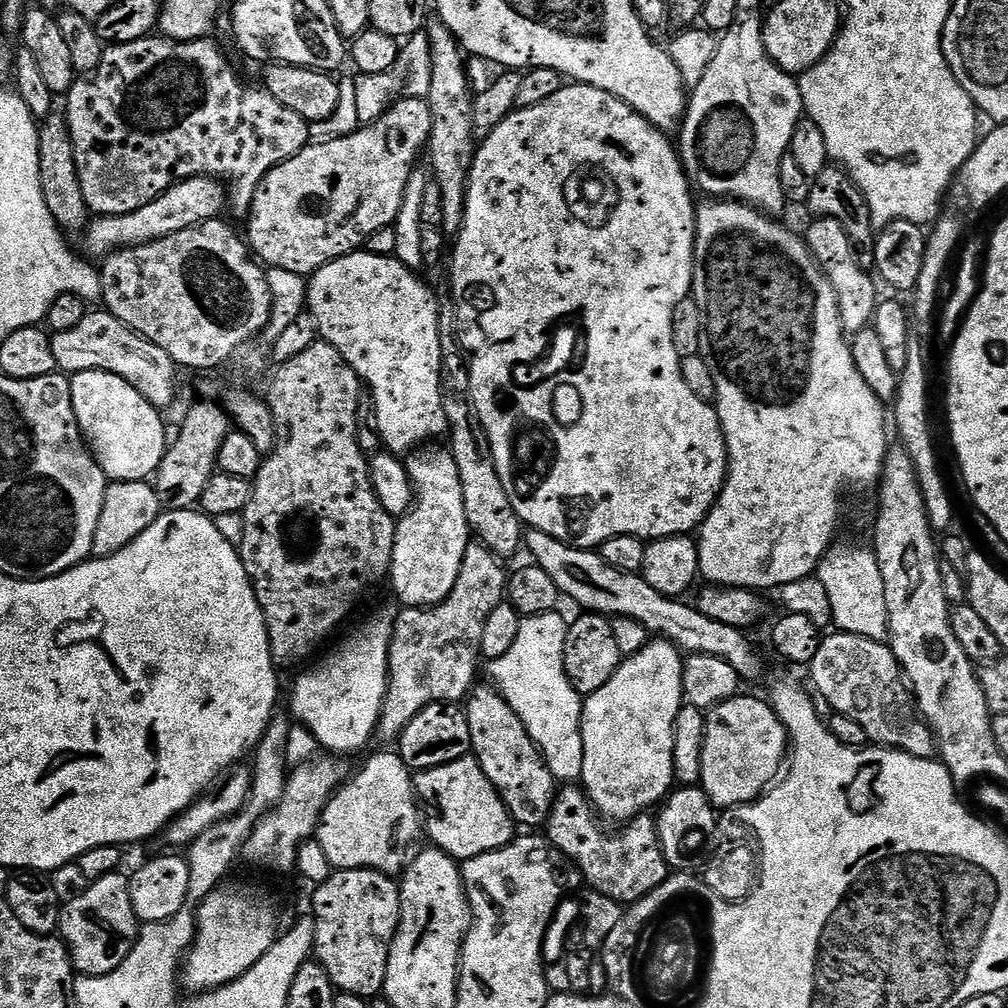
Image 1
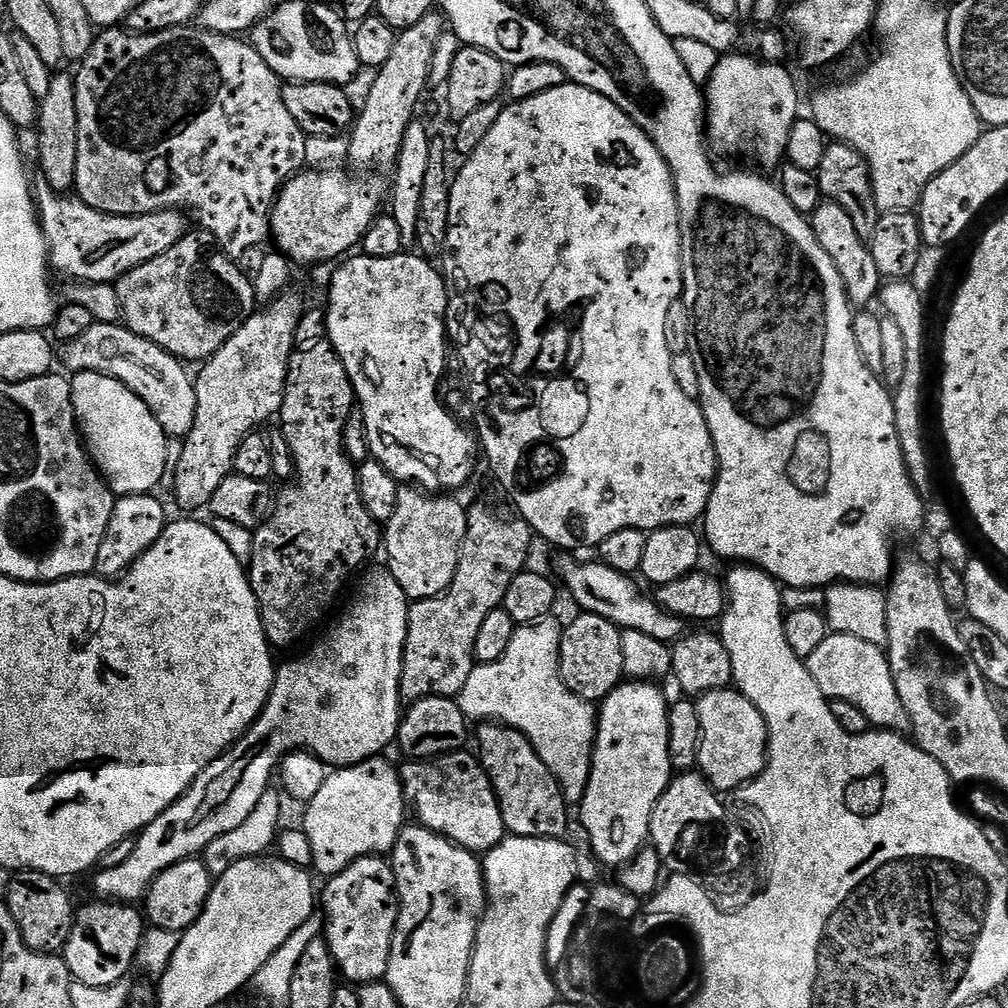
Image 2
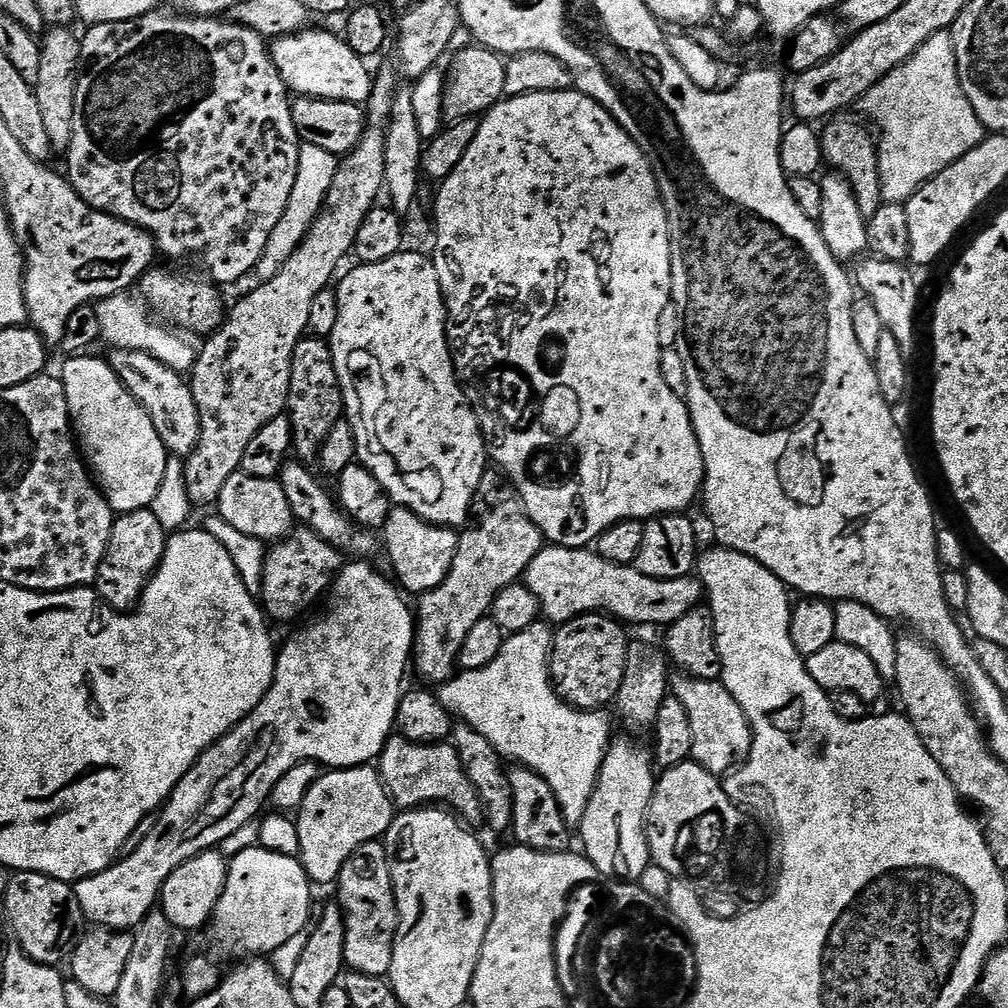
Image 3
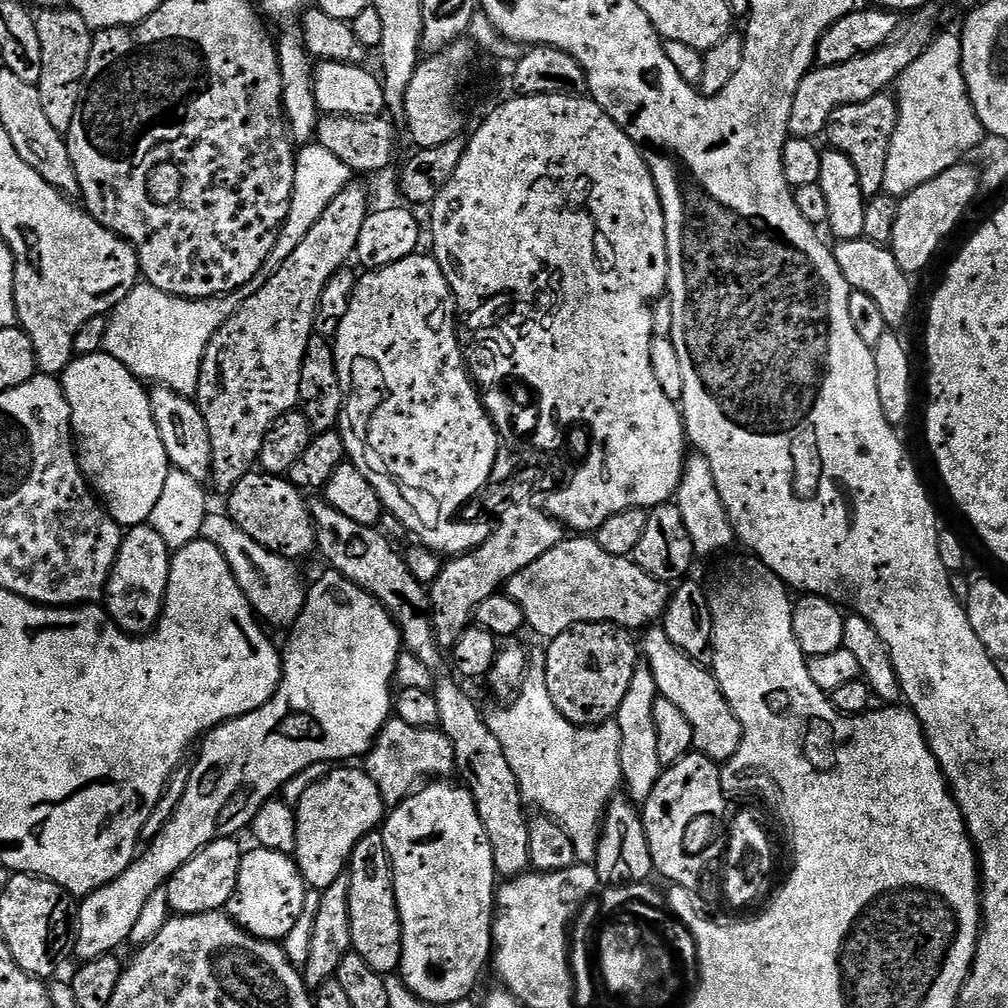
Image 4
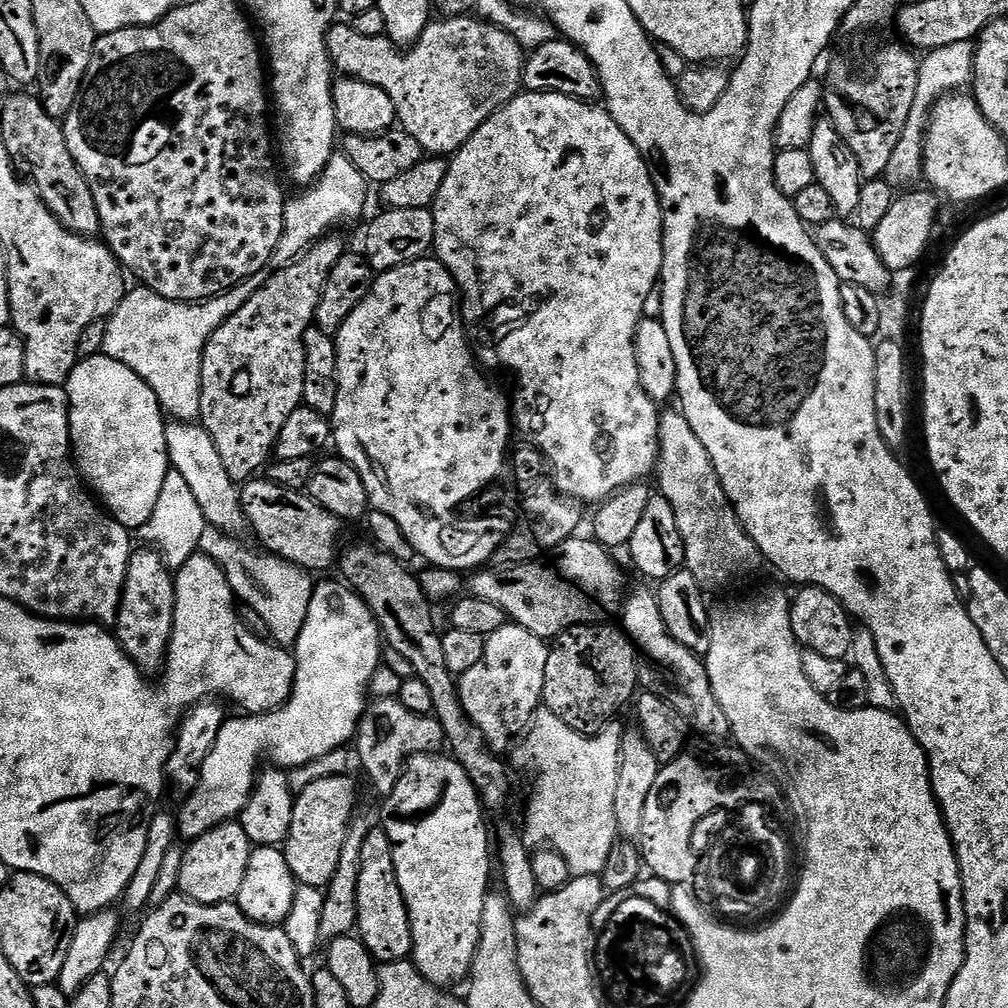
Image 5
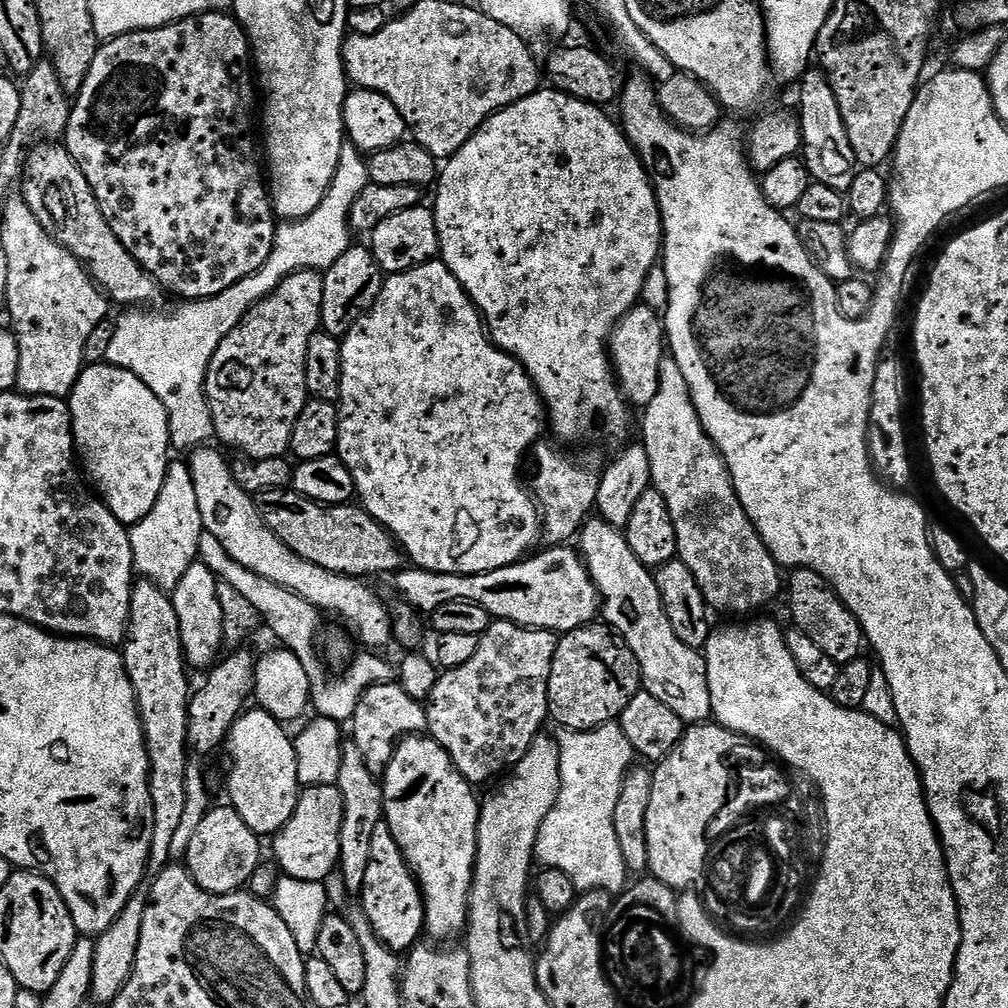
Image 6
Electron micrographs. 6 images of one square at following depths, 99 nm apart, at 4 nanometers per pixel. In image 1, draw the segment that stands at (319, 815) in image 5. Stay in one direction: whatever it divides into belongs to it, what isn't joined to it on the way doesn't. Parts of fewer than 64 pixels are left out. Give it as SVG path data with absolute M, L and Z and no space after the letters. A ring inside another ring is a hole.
M399 751L376 752L360 768L356 777L349 779L328 801L320 820L318 839L333 869L373 868L393 878L405 871L410 853L417 847L416 839L422 836L422 808L418 803L413 773L402 762Z

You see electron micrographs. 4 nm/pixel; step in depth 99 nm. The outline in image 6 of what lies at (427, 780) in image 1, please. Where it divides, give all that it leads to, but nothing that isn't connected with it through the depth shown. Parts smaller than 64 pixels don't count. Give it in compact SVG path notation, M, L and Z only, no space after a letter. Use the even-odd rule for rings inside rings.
M399 682L372 685L363 694L357 710L354 711L350 727L351 743L358 746L370 774L380 778L388 769L388 763L399 741L406 736L427 733L428 709L421 701L410 698L410 694L402 690Z

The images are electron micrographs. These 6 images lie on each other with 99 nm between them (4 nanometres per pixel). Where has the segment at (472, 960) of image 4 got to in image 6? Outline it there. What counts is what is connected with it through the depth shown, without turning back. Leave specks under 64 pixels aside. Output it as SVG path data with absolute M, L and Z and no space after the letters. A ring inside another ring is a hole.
M417 734L414 736L406 736L397 743L394 754L388 763L388 769L384 771L382 777L384 785L384 818L388 825L388 829L394 834L394 838L398 842L398 846L404 851L404 857L408 865L412 867L412 872L416 875L416 879L420 881L420 892L424 895L424 927L427 935L433 936L433 941L448 942L451 936L456 936L465 931L468 922L468 903L472 897L472 879L476 873L476 847L478 846L478 822L480 821L480 805L481 801L476 800L473 785L469 784L466 778L462 778L460 771L454 766L454 762L450 758L450 754L446 754L446 750L441 744L432 739L427 734Z

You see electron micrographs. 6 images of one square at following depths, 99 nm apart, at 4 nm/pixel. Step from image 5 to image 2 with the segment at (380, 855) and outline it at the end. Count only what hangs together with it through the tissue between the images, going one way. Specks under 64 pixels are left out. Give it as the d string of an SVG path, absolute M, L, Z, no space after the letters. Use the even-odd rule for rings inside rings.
M363 856L325 884L322 936L328 941L339 975L356 986L383 981L400 913L391 863L384 856Z

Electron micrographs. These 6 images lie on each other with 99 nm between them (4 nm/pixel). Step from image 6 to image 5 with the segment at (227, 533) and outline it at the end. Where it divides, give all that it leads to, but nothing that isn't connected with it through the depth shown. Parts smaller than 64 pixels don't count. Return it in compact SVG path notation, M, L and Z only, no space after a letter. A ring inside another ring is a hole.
M196 422L169 423L166 427L166 446L170 468L186 478L207 523L218 531L231 534L245 531L246 521L240 501L240 488L237 481L232 480L230 474L226 474L226 466L222 466L222 457L218 455L218 446L214 446L214 438L210 438L208 431Z

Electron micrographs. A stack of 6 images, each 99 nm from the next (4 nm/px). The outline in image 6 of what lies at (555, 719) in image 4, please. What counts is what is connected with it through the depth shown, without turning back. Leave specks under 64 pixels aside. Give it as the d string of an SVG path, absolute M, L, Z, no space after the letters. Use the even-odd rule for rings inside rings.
M619 723L604 724L591 732L561 731L560 742L560 793L556 805L546 816L536 843L537 861L541 860L544 868L562 870L570 882L574 882L577 893L583 894L602 890L619 894L624 883L630 879L622 850L618 850L618 834L614 834L614 808L618 806L618 794L629 768L634 764L634 753L626 734Z

